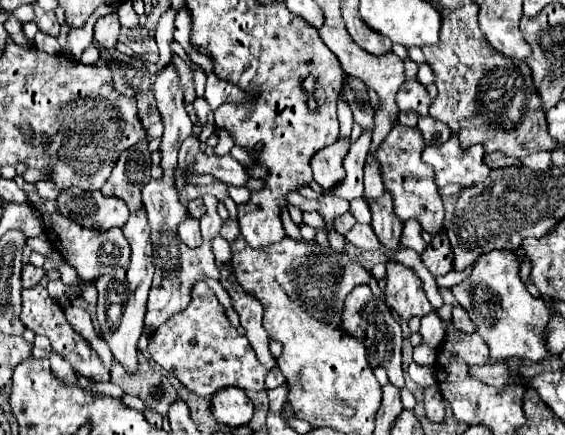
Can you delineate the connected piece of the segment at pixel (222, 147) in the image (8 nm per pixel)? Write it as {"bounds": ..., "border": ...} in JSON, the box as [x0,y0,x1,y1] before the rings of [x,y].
{"bounds":[214,129,234,155],"border":[[[224,129],[218,131],[218,137],[220,137],[220,141],[218,141],[214,153],[216,153],[216,155],[224,155],[224,153],[228,153],[228,151],[234,147],[234,143],[232,143],[234,139],[228,137],[228,133],[224,133]]]}

